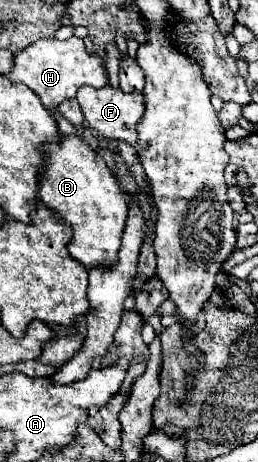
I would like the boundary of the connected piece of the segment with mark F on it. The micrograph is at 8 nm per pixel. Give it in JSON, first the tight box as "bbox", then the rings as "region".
{"bbox":[77,84,143,144],"region":[[[109,84],[95,90],[89,86],[83,86],[77,92],[77,102],[81,106],[81,112],[85,116],[85,122],[93,132],[99,136],[105,136],[109,140],[123,140],[127,144],[137,144],[137,124],[141,122],[143,116],[143,94],[125,94],[119,88],[111,88]]]}

